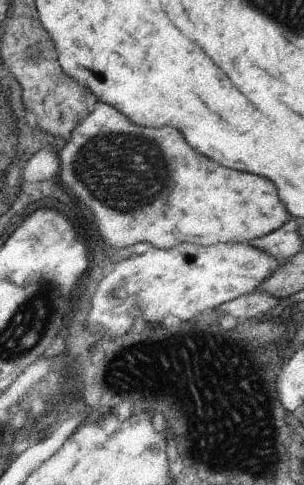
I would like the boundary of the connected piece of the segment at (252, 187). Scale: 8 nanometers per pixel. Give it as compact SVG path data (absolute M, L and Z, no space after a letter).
M102 102L73 128L66 146L58 151L58 160L58 180L74 194L84 210L85 221L96 230L100 240L114 248L152 240L162 248L162 240L168 238L174 238L174 246L186 242L207 247L218 242L253 241L278 230L288 216L270 180L214 164L194 152L178 130L136 126L114 106Z

